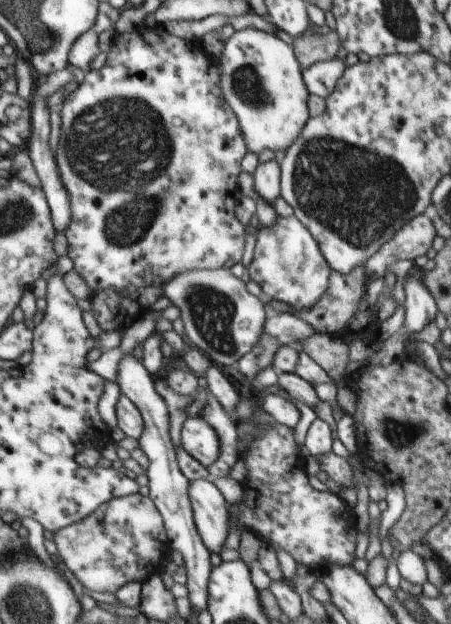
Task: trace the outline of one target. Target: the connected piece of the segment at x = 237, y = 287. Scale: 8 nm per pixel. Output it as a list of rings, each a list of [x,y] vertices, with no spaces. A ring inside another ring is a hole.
[[[230,269],[192,270],[175,275],[167,284],[164,284],[163,296],[167,296],[181,311],[180,318],[185,328],[184,338],[189,338],[191,345],[205,353],[213,364],[236,366],[242,356],[251,354],[252,348],[261,338],[266,321],[264,304],[259,297],[249,293],[246,283],[235,277]]]

